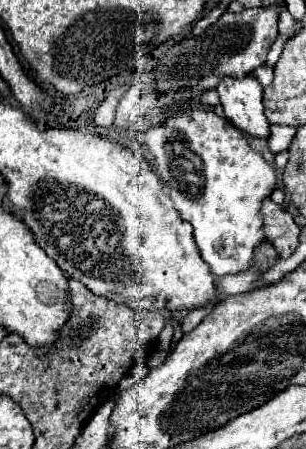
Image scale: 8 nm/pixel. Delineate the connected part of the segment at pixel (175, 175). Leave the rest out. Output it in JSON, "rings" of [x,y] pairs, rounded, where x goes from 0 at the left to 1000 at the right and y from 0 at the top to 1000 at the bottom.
{"rings":[[[588,238],[582,247],[542,252],[542,265],[471,292],[484,336],[503,345],[510,385],[549,412],[556,443],[588,479],[627,497],[634,537],[654,555],[660,577],[686,590],[693,608],[725,617],[739,608],[784,608],[824,581],[824,555],[869,532],[856,514],[850,452],[895,421],[895,376],[856,354],[850,341],[824,336],[791,292],[778,292],[732,261],[667,247],[647,238]]]}

